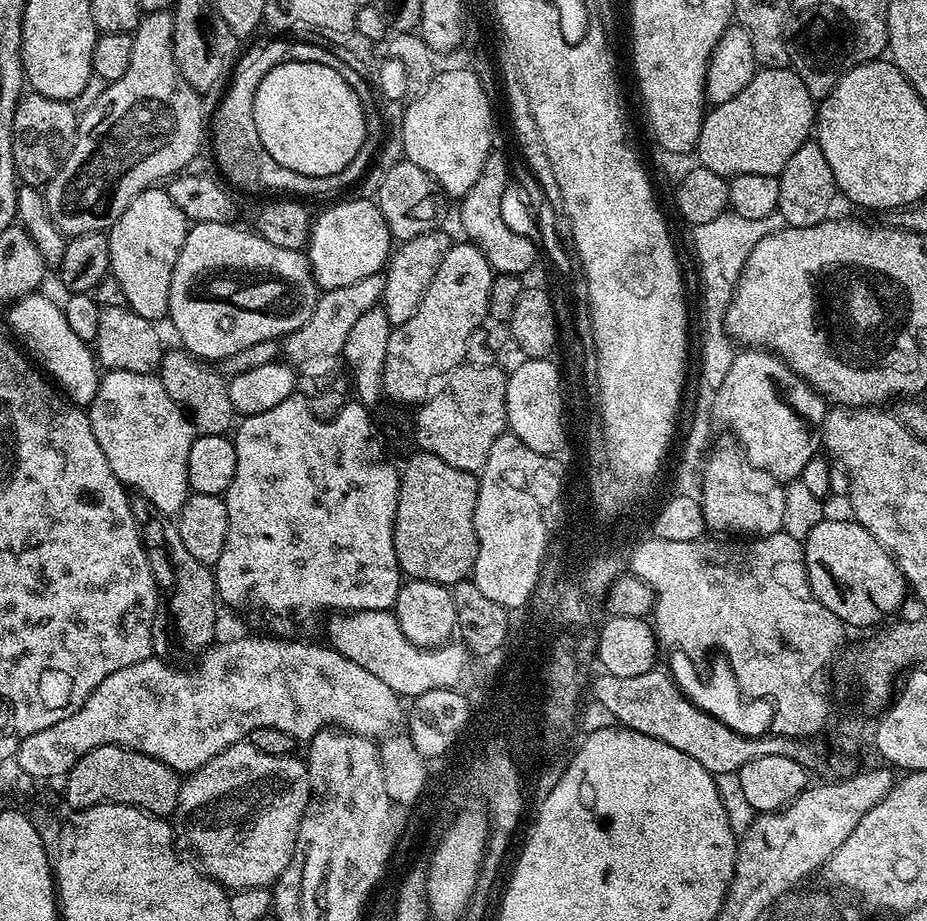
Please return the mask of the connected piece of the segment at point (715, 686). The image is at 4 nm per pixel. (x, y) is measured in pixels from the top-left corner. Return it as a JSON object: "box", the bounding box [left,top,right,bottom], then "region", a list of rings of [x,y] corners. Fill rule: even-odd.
{"box":[666,649,773,737],"region":[[[671,649],[668,653],[666,670],[676,685],[682,690],[691,704],[698,706],[703,712],[718,718],[723,725],[744,737],[760,737],[767,735],[773,724],[773,704],[766,699],[749,697],[742,692],[734,676],[728,659],[717,657],[714,668],[710,672],[708,682],[700,679],[697,661],[690,658],[685,651]]]}

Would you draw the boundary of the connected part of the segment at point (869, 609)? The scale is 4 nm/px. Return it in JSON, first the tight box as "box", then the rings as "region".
{"box":[803,518,910,629],"region":[[[826,518],[803,540],[804,561],[812,593],[849,629],[868,628],[880,620],[880,612],[896,612],[910,589],[894,558],[876,541],[874,534],[855,519]]]}

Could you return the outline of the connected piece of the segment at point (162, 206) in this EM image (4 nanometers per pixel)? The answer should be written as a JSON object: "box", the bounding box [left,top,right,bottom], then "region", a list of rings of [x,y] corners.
{"box":[107,186,190,322],"region":[[[153,186],[142,190],[142,194],[138,194],[138,198],[134,198],[107,229],[110,275],[118,278],[118,286],[122,286],[128,307],[134,314],[153,322],[168,316],[170,282],[189,227],[190,222],[182,210],[170,202],[168,191]]]}

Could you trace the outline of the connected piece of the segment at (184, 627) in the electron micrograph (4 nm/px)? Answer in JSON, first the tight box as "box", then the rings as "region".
{"box":[131,495,217,662],"region":[[[133,495],[131,501],[132,513],[140,523],[140,536],[144,539],[146,558],[156,579],[158,603],[152,623],[153,653],[169,662],[191,661],[203,654],[217,639],[216,577],[209,565],[198,562],[198,558],[194,558],[190,550],[186,550],[186,542],[175,519],[158,514],[145,496]]]}

